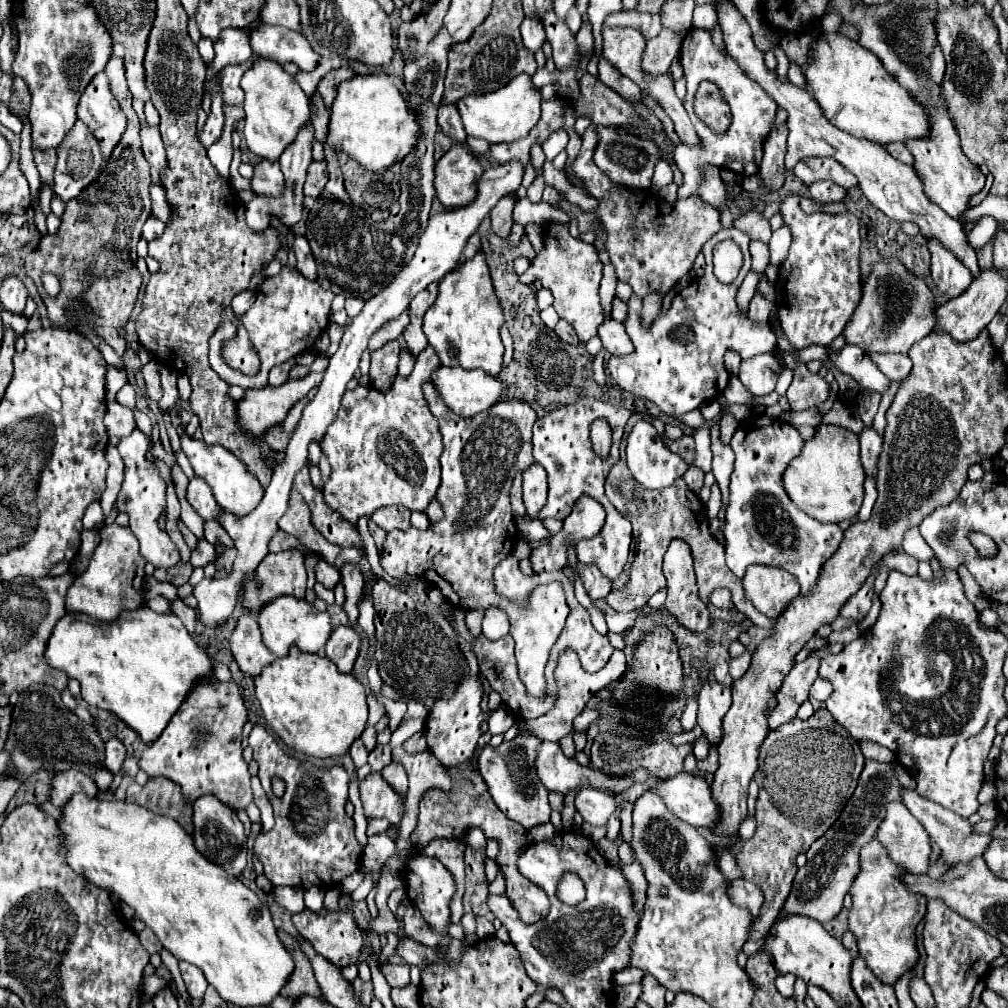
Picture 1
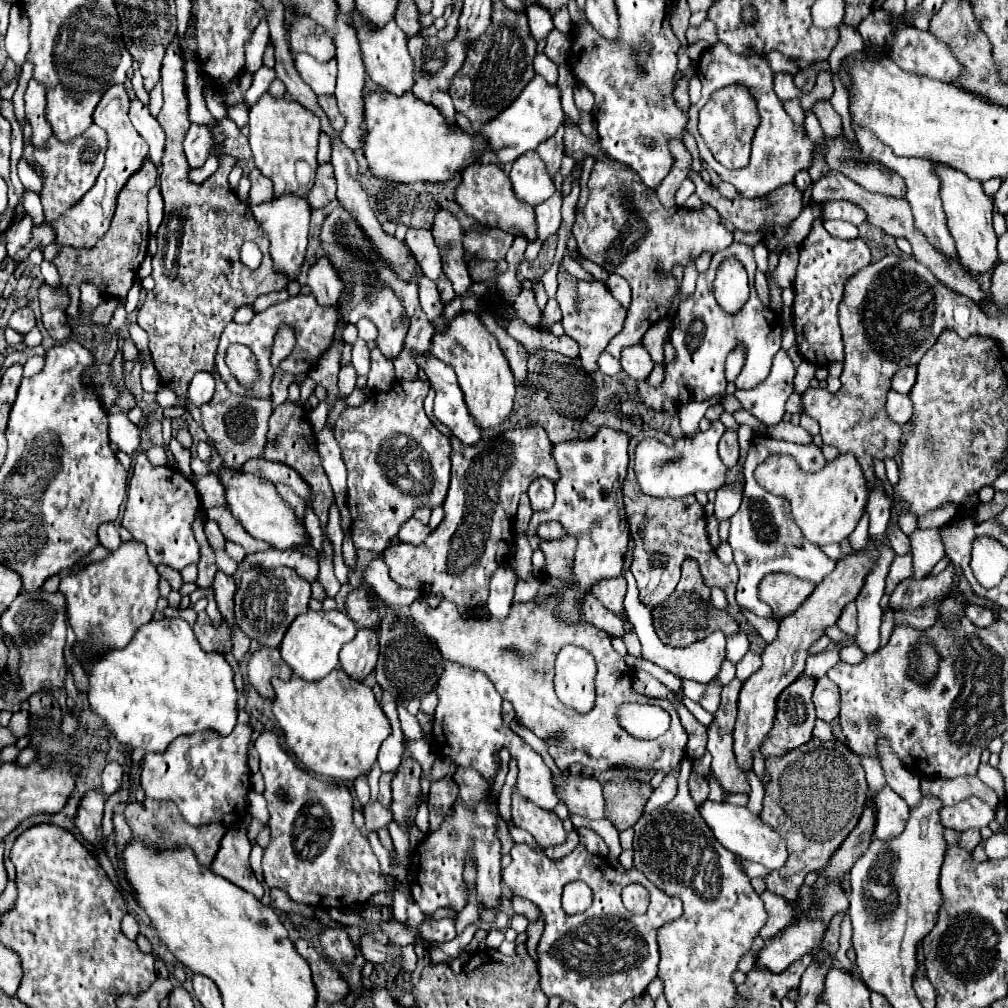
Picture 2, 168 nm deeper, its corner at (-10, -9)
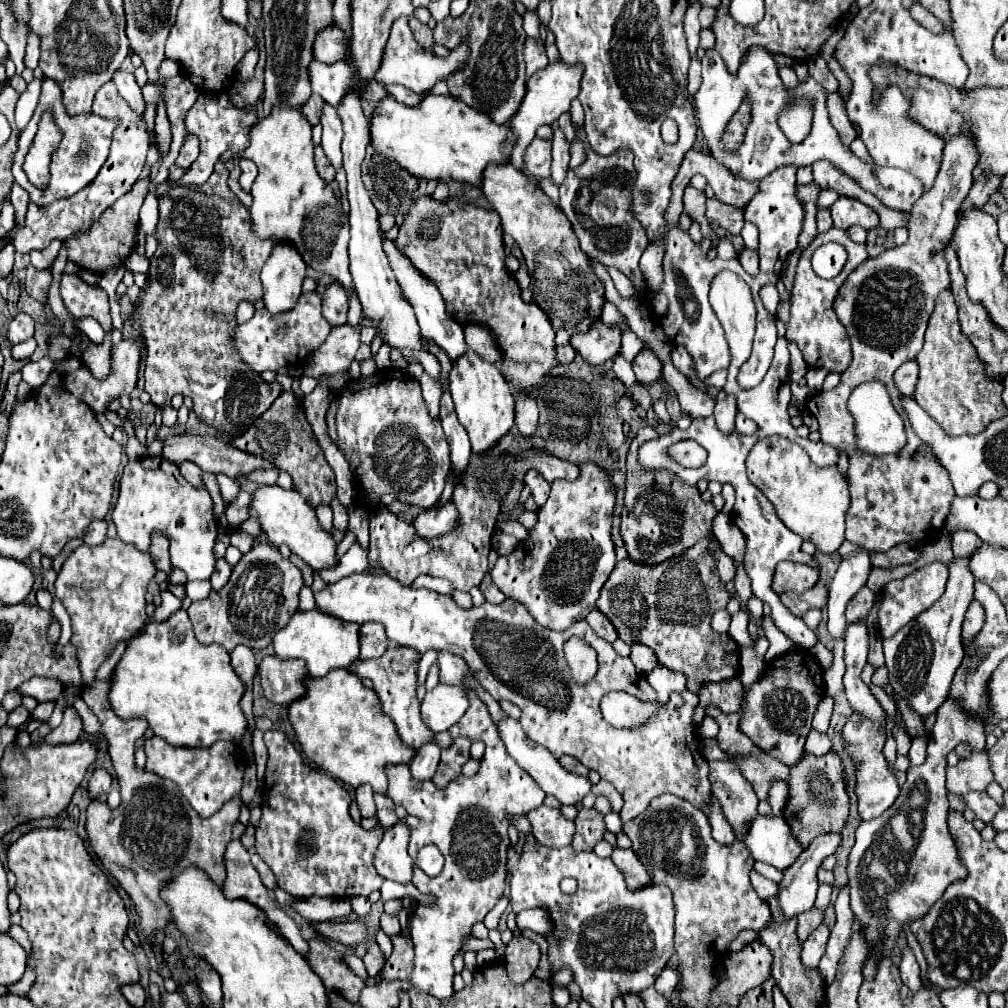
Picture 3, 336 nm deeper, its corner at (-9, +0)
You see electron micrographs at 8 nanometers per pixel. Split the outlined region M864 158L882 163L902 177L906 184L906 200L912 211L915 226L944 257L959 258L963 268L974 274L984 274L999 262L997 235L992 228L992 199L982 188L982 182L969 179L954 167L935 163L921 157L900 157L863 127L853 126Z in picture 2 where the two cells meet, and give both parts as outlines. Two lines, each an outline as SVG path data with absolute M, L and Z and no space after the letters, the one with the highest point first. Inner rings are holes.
M853 126L856 140L860 142L864 158L868 161L882 163L886 168L902 177L906 184L906 200L912 211L915 226L926 236L926 240L933 245L944 257L952 260L957 258L956 244L947 227L943 203L940 197L940 179L935 171L935 162L921 157L900 157L874 136L874 133L863 127Z
M935 163L935 171L940 179L940 197L943 203L947 227L954 238L957 258L974 274L984 274L999 262L997 253L997 235L992 228L992 199L982 188L982 182L969 179L968 175L954 167Z

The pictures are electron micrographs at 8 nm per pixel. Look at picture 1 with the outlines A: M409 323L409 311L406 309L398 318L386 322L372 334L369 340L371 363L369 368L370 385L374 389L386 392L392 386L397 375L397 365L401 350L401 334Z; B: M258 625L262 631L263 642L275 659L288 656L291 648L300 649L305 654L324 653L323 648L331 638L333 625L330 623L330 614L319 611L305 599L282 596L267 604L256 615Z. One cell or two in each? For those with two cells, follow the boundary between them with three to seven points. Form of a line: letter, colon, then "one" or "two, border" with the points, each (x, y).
A: two, border (399, 340), (390, 340), (378, 349), (371, 351)
B: one

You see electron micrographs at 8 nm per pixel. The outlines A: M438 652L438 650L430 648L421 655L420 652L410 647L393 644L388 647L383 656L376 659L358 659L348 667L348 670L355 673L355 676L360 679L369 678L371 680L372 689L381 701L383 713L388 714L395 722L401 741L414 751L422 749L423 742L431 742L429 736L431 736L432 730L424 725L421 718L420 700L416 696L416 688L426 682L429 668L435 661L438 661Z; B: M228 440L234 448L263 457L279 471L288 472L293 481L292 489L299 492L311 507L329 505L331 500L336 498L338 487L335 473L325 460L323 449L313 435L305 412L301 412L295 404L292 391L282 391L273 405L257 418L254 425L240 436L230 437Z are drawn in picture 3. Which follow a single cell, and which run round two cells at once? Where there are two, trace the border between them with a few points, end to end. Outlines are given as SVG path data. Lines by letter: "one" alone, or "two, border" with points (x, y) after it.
A: two, border (421, 655), (416, 669), (416, 684), (418, 686)
B: one

